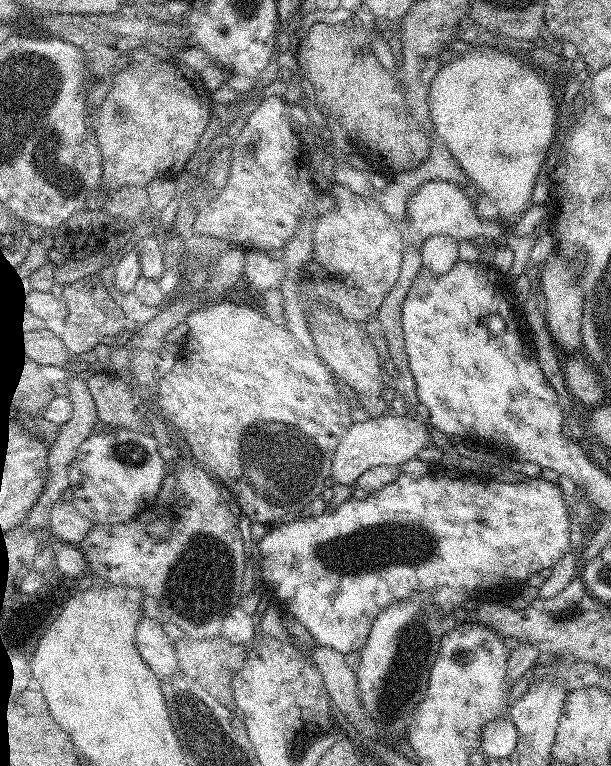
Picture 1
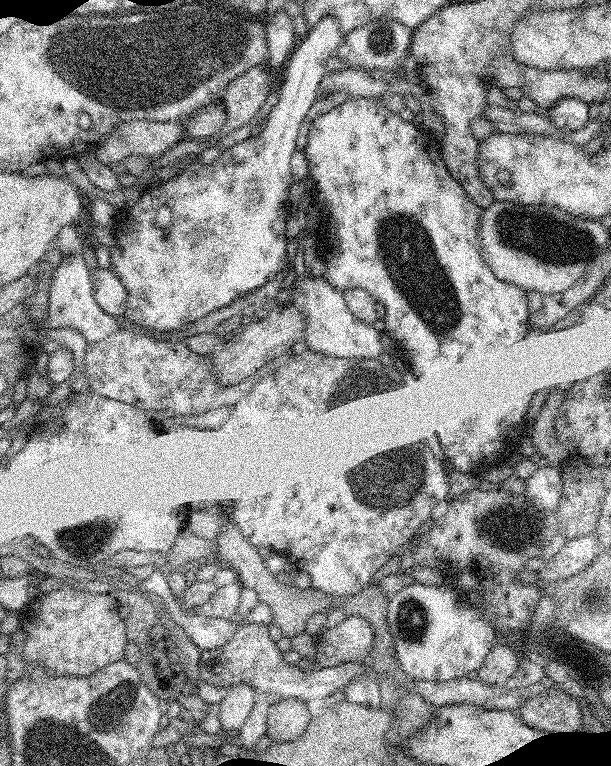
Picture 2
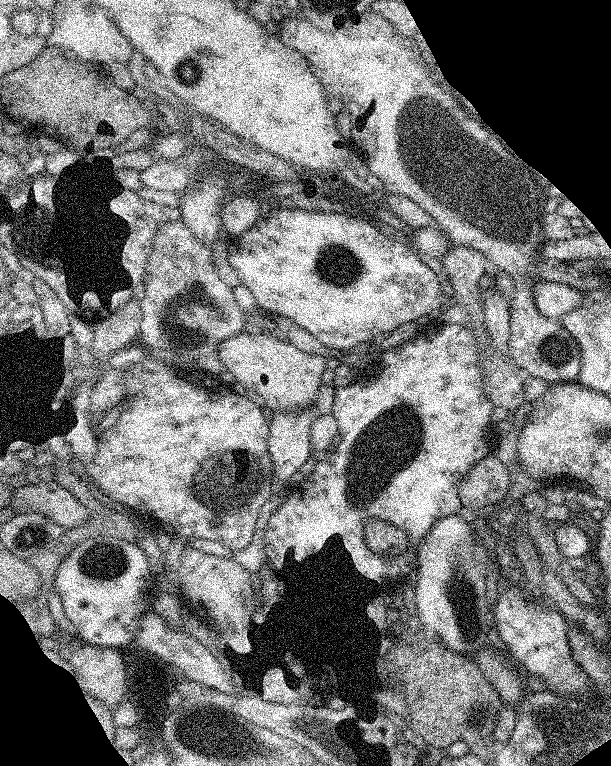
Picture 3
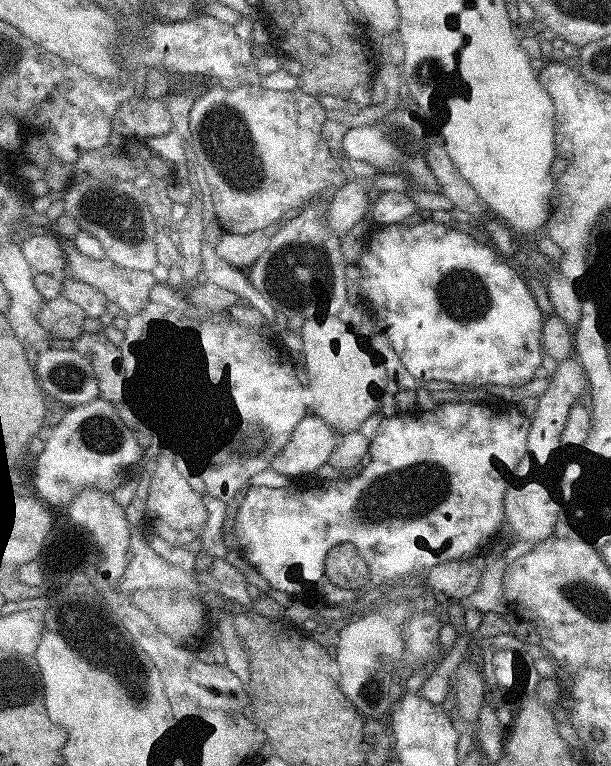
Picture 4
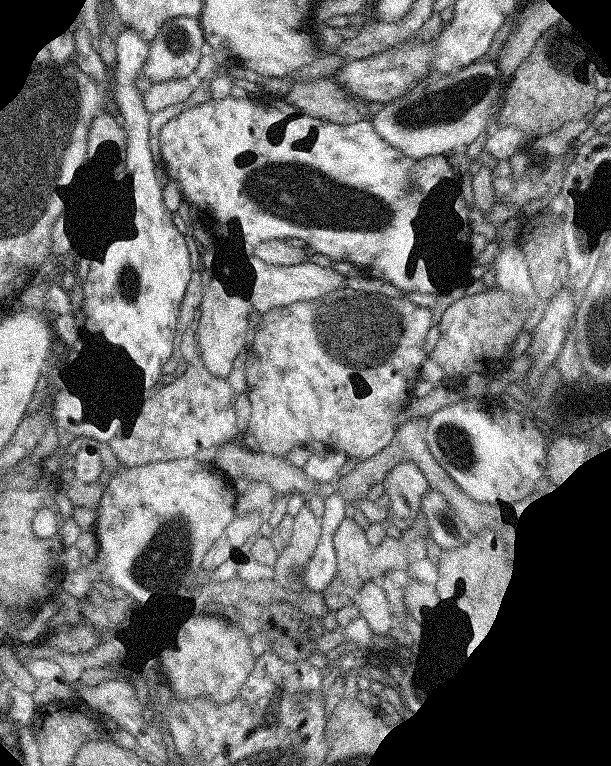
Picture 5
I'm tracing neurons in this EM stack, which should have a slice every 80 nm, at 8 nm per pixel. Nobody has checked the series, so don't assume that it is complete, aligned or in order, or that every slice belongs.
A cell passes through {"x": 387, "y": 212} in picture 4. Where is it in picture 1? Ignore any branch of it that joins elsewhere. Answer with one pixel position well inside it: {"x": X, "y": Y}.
{"x": 438, "y": 255}

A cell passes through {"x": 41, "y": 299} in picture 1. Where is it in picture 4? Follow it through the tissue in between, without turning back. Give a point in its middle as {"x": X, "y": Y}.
{"x": 44, "y": 254}

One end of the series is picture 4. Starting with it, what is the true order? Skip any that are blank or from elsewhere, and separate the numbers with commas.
4, 3, 5, 2, 1

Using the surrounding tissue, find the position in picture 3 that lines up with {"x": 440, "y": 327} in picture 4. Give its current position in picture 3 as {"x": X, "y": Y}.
{"x": 342, "y": 299}

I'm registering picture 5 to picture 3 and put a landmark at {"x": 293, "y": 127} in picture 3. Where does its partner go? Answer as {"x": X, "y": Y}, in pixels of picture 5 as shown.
{"x": 15, "y": 348}

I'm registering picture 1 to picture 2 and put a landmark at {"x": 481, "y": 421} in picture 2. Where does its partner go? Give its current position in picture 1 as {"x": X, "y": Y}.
{"x": 298, "y": 572}

